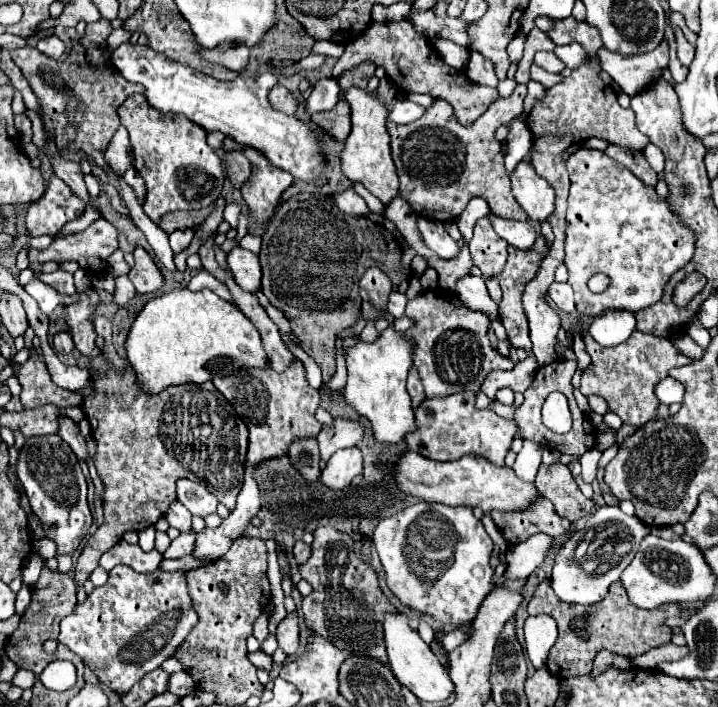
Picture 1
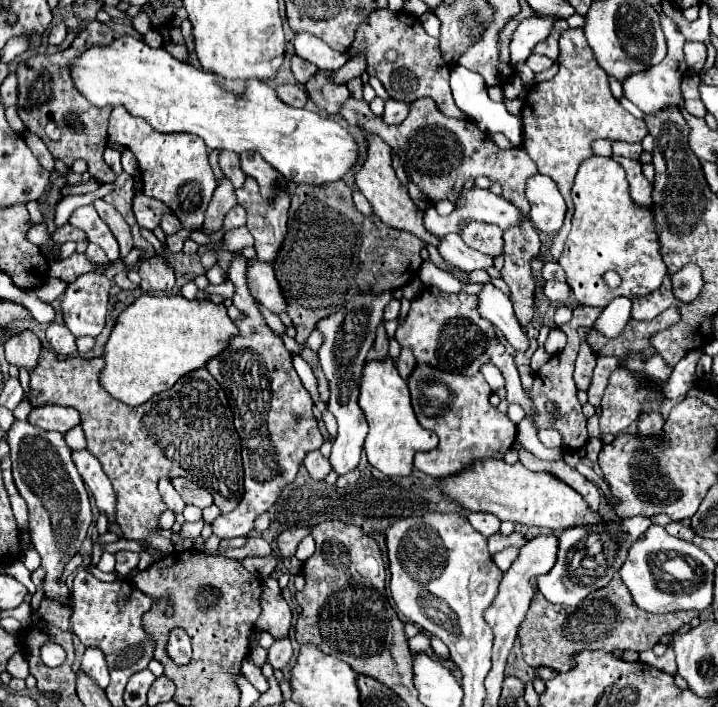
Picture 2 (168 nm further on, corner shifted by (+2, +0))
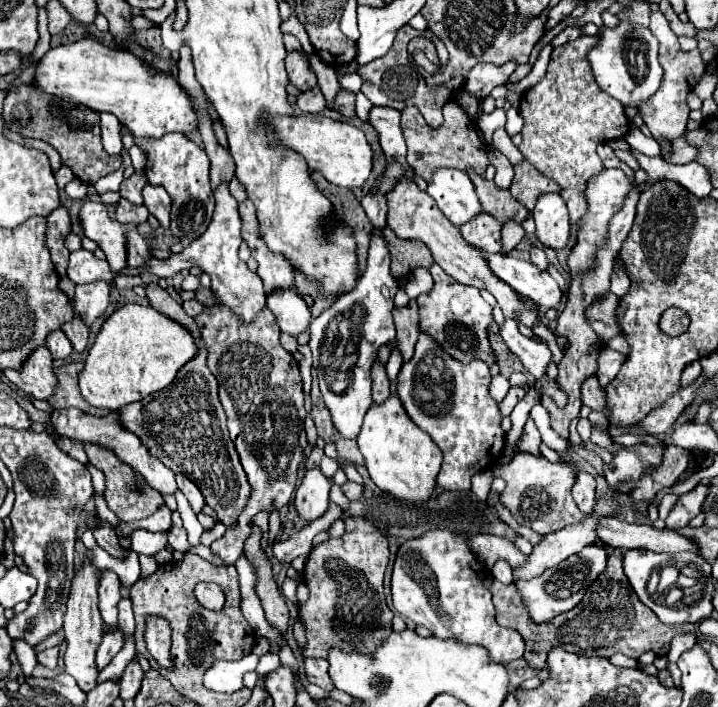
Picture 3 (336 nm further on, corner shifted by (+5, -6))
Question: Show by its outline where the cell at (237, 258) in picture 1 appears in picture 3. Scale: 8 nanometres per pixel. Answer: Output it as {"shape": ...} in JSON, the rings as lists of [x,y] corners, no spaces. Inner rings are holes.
{"shape":[[[277,289],[277,293],[267,293],[267,307],[275,315],[281,331],[293,337],[307,331],[311,323],[309,307],[297,293],[293,293],[293,289]]]}

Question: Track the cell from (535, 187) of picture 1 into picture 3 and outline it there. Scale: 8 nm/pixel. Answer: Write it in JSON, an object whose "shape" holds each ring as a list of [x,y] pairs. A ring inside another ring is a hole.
{"shape":[[[545,193],[539,195],[533,219],[537,225],[537,239],[551,249],[563,249],[569,239],[569,215],[565,201],[559,193]]]}

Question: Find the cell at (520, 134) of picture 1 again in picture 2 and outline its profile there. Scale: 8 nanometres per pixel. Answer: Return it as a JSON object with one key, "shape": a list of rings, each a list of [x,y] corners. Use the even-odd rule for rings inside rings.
{"shape":[[[456,65],[450,69],[450,87],[452,87],[452,95],[454,95],[454,101],[458,105],[458,109],[468,117],[472,119],[472,123],[478,125],[480,131],[484,133],[504,133],[516,147],[522,143],[522,121],[520,117],[514,117],[506,111],[504,103],[494,103],[488,93],[486,93],[486,83],[484,79],[474,73],[474,71],[468,71],[466,67],[462,65]]]}

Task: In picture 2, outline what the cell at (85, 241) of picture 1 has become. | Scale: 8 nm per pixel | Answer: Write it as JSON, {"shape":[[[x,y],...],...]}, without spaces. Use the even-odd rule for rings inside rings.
{"shape":[[[66,223],[64,227],[60,227],[60,229],[52,235],[52,239],[58,241],[58,243],[64,243],[64,241],[76,241],[76,243],[80,243],[80,241],[86,239],[86,235],[84,235],[84,231],[80,231],[80,229],[72,227],[70,223]]]}

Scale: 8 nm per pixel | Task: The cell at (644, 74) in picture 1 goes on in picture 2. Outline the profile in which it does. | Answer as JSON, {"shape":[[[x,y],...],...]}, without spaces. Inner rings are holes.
{"shape":[[[660,13],[660,24],[662,31],[666,38],[667,54],[664,57],[662,63],[658,63],[656,67],[650,67],[648,71],[642,71],[640,75],[630,75],[628,81],[622,83],[624,87],[624,95],[626,99],[630,99],[634,105],[638,105],[646,115],[652,115],[652,113],[658,113],[666,107],[680,107],[682,105],[682,93],[680,93],[680,83],[682,83],[682,77],[684,77],[684,71],[686,71],[686,61],[684,61],[684,35],[678,31],[676,23]]]}

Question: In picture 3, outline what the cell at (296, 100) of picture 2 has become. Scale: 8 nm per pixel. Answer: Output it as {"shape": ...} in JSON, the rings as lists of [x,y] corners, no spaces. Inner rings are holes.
{"shape":[[[315,87],[311,91],[299,93],[295,99],[295,105],[301,113],[321,113],[325,109],[325,97],[319,91],[319,87]]]}

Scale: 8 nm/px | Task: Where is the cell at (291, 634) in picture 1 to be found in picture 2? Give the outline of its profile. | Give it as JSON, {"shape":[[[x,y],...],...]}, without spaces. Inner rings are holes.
{"shape":[[[284,637],[284,639],[274,641],[274,645],[268,649],[268,663],[272,665],[272,669],[274,671],[284,669],[284,667],[288,667],[290,661],[292,661],[292,645],[290,645],[290,639]]]}

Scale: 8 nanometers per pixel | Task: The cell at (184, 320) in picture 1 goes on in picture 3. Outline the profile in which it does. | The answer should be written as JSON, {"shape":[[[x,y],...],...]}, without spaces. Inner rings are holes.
{"shape":[[[125,305],[101,327],[95,345],[89,349],[85,367],[79,373],[79,387],[93,407],[121,409],[173,383],[177,371],[197,355],[197,343],[181,323],[157,313],[153,307]]]}

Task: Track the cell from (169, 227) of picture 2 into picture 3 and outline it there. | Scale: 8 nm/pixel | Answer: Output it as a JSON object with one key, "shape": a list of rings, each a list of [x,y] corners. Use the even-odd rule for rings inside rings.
{"shape":[[[145,185],[143,189],[143,199],[145,205],[149,209],[151,215],[155,215],[155,219],[159,221],[159,225],[163,229],[169,229],[169,209],[171,209],[171,199],[165,193],[163,187],[153,187],[153,185]]]}

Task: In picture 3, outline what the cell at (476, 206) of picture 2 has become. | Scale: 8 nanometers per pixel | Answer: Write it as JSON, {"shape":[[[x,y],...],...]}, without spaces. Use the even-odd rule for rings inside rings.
{"shape":[[[439,169],[433,175],[427,193],[437,201],[439,209],[455,227],[461,227],[465,221],[477,217],[477,213],[483,213],[473,183],[463,171]]]}

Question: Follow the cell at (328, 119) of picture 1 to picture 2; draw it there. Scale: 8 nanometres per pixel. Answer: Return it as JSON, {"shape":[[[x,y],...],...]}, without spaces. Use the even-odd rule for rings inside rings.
{"shape":[[[318,71],[306,81],[304,87],[310,99],[326,113],[338,113],[340,103],[344,103],[344,99],[350,97],[346,83],[332,83],[330,71]]]}

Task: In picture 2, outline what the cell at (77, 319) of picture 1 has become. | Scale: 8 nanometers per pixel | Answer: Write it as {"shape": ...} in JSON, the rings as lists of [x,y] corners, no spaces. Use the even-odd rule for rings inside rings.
{"shape":[[[86,273],[68,285],[62,297],[66,327],[76,335],[96,337],[104,329],[108,291],[112,281],[104,275]]]}

